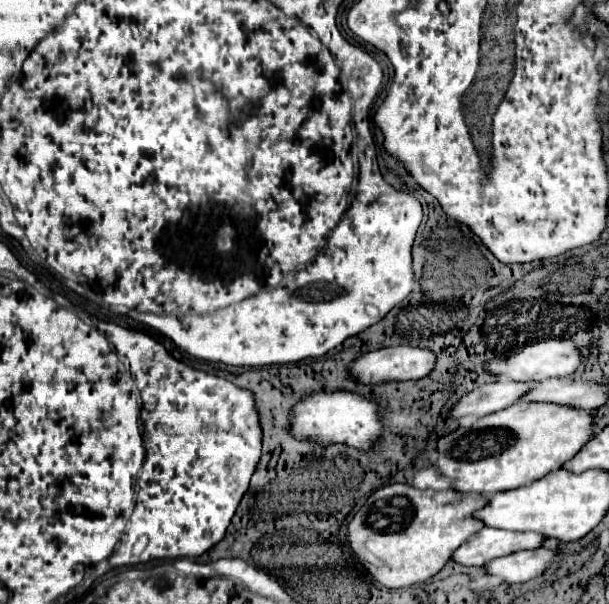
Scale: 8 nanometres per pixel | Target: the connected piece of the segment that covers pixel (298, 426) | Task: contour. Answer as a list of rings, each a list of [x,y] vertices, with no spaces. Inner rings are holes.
[[[315,393],[305,395],[297,409],[293,409],[291,431],[297,439],[309,439],[311,443],[317,443],[321,447],[331,443],[343,443],[355,449],[367,449],[381,435],[381,423],[375,403],[361,399],[357,393]]]

